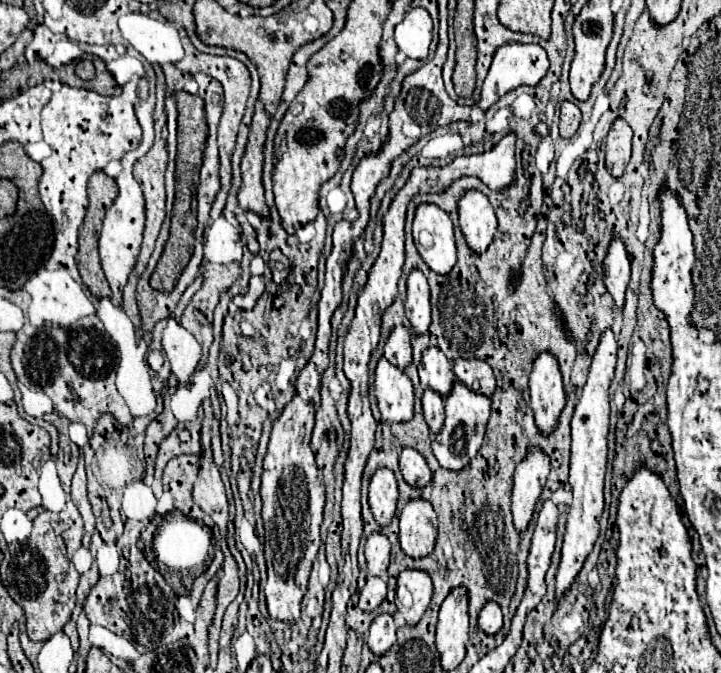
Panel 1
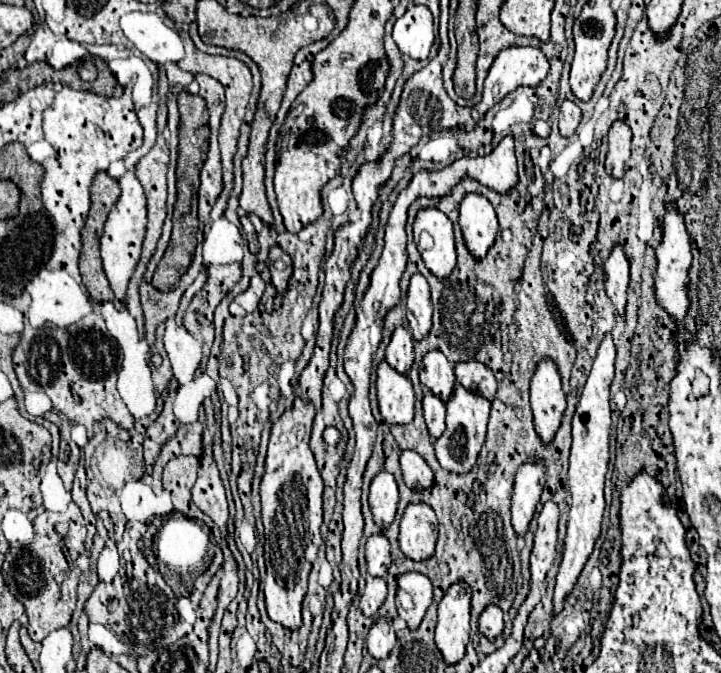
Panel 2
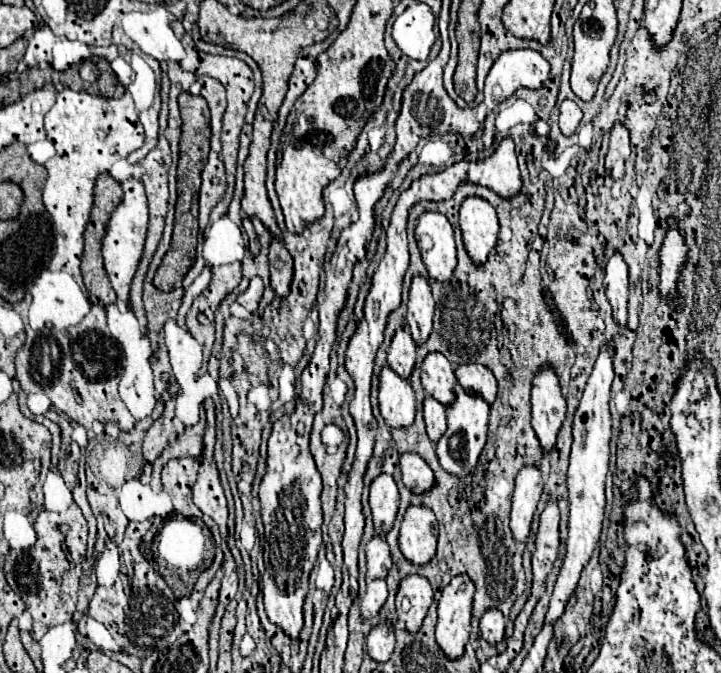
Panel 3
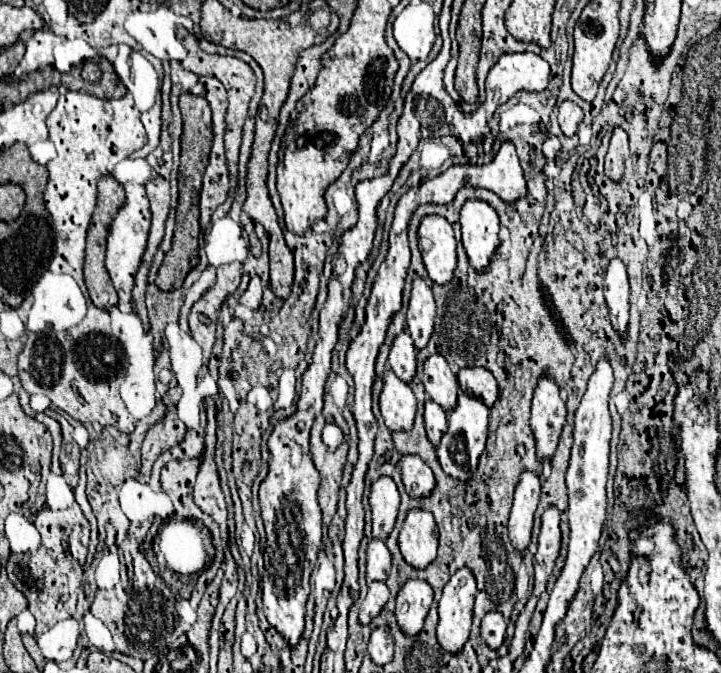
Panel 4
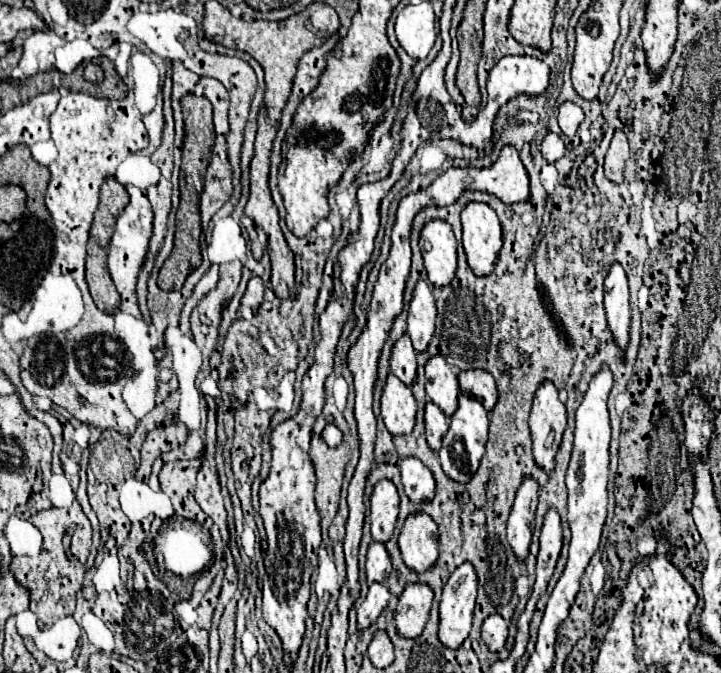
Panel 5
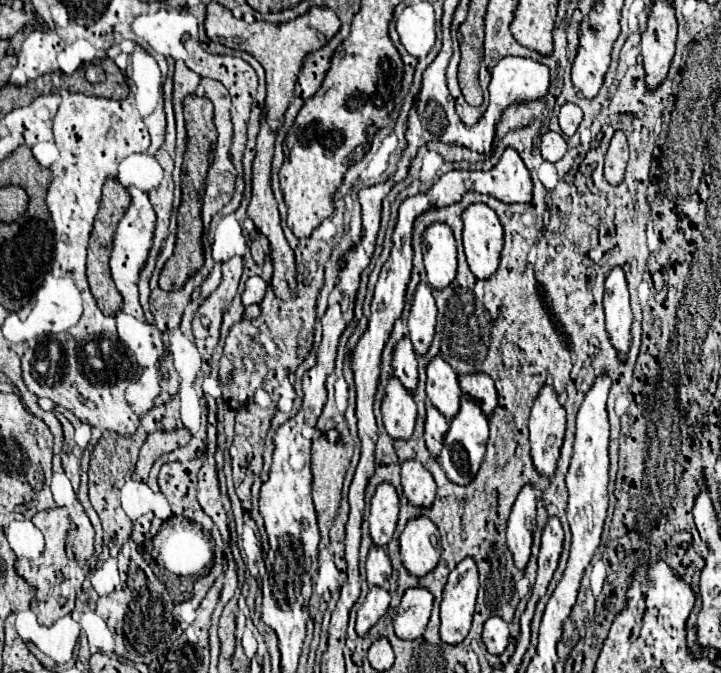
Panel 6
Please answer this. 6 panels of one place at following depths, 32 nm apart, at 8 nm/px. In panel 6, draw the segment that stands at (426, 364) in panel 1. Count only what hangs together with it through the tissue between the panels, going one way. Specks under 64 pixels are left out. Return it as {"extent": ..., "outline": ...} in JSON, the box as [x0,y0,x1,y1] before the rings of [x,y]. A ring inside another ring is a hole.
{"extent":[426,358,460,420],"outline":[[[434,358],[426,372],[426,394],[430,402],[446,420],[452,420],[452,416],[456,416],[456,408],[460,408],[458,374],[442,358]]]}

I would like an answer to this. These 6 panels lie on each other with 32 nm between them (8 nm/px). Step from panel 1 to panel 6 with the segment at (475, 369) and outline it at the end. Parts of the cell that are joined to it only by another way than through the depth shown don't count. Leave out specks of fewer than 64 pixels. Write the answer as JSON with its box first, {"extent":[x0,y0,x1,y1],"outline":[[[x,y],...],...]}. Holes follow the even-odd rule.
{"extent":[460,374,498,418],"outline":[[[486,374],[460,376],[460,390],[464,396],[476,400],[480,404],[480,408],[484,408],[484,414],[490,418],[490,414],[494,412],[494,408],[498,404],[496,388],[494,388],[494,382],[490,376],[486,376]]]}

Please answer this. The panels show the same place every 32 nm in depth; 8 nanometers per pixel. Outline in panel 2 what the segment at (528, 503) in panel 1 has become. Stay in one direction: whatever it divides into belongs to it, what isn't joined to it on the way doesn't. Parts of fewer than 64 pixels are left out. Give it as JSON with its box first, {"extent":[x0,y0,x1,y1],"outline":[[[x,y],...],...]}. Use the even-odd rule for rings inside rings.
{"extent":[512,460,544,538],"outline":[[[532,460],[520,466],[512,494],[512,528],[518,538],[524,538],[528,532],[536,504],[544,490],[544,482],[542,460]]]}

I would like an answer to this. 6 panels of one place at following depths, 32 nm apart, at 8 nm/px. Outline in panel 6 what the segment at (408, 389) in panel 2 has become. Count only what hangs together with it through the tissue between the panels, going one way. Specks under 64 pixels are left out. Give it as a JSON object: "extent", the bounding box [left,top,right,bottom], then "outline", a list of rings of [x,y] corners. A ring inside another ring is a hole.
{"extent":[382,378,416,440],"outline":[[[392,378],[382,402],[384,428],[392,440],[408,440],[416,424],[416,402],[412,394]]]}

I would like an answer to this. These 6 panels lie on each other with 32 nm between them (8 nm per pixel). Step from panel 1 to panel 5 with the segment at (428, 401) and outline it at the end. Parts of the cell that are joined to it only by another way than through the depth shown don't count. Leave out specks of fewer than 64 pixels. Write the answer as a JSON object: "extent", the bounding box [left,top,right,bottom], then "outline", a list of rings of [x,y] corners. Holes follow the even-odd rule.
{"extent":[424,402,448,452],"outline":[[[428,402],[424,422],[426,422],[426,442],[428,442],[430,450],[438,452],[440,444],[442,444],[442,436],[444,436],[444,432],[448,432],[448,418],[436,404]]]}

